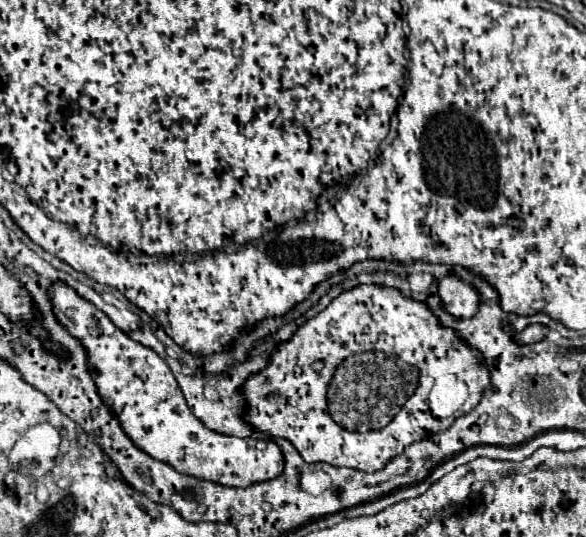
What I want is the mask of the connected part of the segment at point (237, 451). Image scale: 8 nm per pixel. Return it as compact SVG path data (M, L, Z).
M55 280L49 286L49 296L59 324L83 344L89 372L101 400L111 408L123 432L137 448L147 452L151 458L173 466L181 474L223 486L247 488L251 484L271 480L283 472L283 454L273 440L233 438L205 428L189 410L167 362L151 348L133 342L71 286Z

